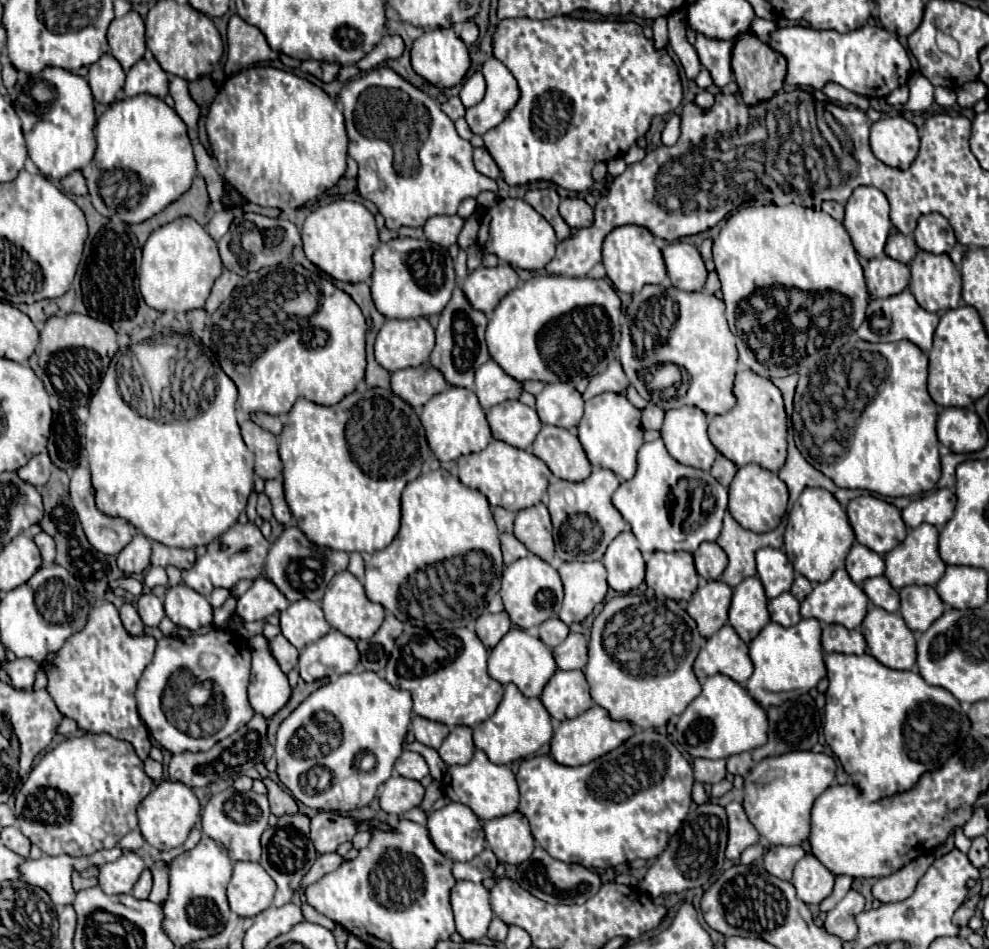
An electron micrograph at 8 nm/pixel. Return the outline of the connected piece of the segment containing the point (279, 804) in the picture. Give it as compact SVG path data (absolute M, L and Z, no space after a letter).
M265 777L265 779L261 779L261 781L263 781L265 787L267 787L269 807L271 807L271 813L273 813L273 815L281 817L281 815L285 815L285 813L297 813L297 811L299 811L297 801L293 799L293 795L291 795L287 789L283 789L279 783L271 781L269 777Z

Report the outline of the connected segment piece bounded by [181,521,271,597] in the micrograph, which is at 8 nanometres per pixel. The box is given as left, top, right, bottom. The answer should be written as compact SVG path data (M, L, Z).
M235 523L227 533L207 545L207 553L203 557L197 557L189 571L181 571L183 583L207 597L217 587L231 589L239 579L255 579L263 571L269 547L271 543L261 535L255 523Z

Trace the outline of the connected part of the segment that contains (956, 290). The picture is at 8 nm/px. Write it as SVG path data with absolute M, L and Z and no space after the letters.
M917 251L909 269L909 291L925 311L943 313L961 305L961 275L949 255Z

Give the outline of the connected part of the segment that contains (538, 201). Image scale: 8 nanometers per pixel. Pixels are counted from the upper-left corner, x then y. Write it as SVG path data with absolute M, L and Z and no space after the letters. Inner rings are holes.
M549 187L549 189L529 189L529 191L523 195L523 199L525 199L537 213L541 213L541 215L553 225L559 241L565 239L565 237L569 237L571 229L567 227L567 223L561 219L559 211L557 211L559 195L557 195L555 189L551 189L551 187Z

